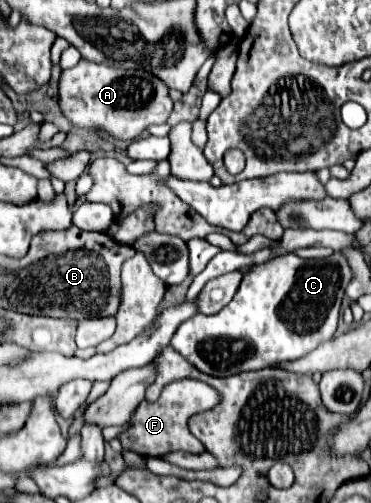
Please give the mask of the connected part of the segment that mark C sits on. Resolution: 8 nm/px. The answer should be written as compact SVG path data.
M294 253L280 255L268 263L252 267L244 275L234 299L222 311L210 317L194 315L186 319L176 329L170 345L198 371L214 377L228 377L242 371L258 371L284 361L300 359L302 355L314 351L314 347L318 347L326 339L334 337L340 317L340 305L350 279L354 279L354 271L342 253L332 253L326 259L300 259Z

